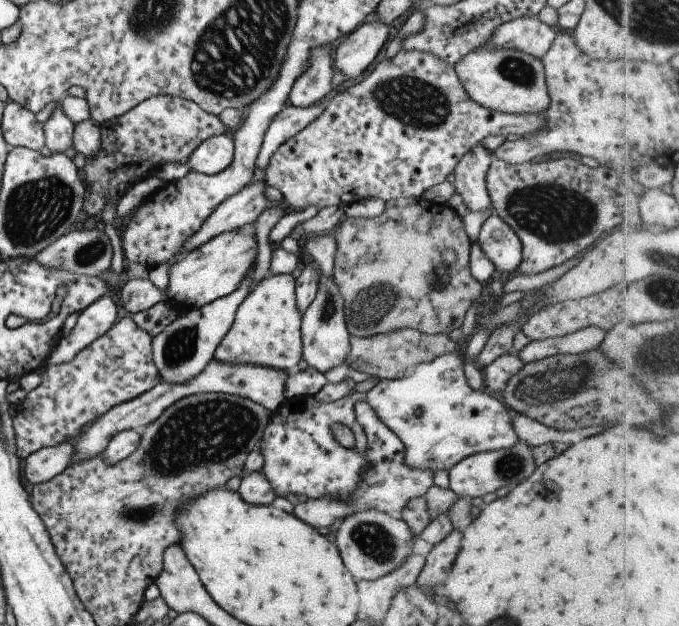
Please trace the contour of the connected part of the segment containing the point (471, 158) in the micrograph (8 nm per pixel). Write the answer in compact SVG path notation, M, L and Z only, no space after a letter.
M480 142L470 152L466 152L466 156L462 156L453 170L454 186L472 212L486 212L488 208L494 212L486 182L486 173L492 159L491 151Z

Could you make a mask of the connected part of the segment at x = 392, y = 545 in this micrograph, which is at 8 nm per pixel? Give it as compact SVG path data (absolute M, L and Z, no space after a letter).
M364 510L352 516L346 516L338 522L336 548L342 554L346 570L357 579L364 581L378 580L398 570L413 552L416 538L410 532L410 526L404 519L394 518L378 510Z

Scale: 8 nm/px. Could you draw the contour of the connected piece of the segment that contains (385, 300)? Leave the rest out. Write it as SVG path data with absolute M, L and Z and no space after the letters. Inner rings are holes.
M398 198L385 201L386 208L380 216L376 218L352 218L345 217L334 228L332 233L336 238L336 251L333 267L333 277L342 298L347 300L345 303L345 317L347 329L350 335L355 337L371 337L377 334L397 331L398 329L414 329L430 335L444 334L452 332L456 328L462 326L464 316L470 306L475 302L480 302L483 283L474 279L470 272L470 253L472 242L468 238L466 228L464 228L463 219L461 219L452 208L446 204L439 204L433 201L421 201L414 198ZM446 250L452 250L456 254L456 263L453 265L444 264L442 262L442 254Z

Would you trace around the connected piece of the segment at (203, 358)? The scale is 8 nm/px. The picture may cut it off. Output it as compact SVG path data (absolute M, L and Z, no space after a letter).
M254 268L246 274L240 288L236 288L232 294L209 302L199 309L182 314L153 338L154 364L158 368L162 381L170 382L170 384L186 384L192 378L196 378L206 368L206 364L213 360L218 344L222 342L234 322L238 305L252 290L252 276L254 276Z

